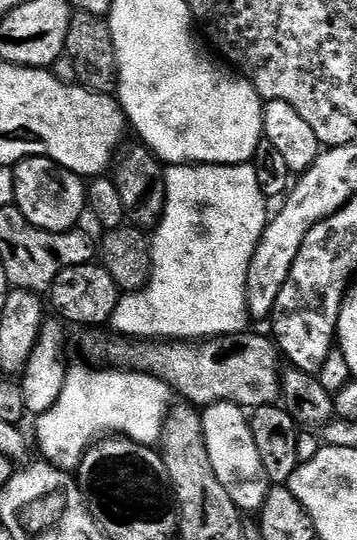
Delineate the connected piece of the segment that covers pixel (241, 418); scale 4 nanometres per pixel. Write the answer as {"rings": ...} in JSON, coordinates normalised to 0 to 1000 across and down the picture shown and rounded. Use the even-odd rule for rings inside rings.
{"rings":[[[613,743],[605,750],[577,752],[563,770],[585,854],[597,857],[597,872],[608,872],[608,887],[619,887],[619,902],[630,902],[641,924],[653,924],[658,943],[731,944],[765,898],[748,889],[748,874],[731,857],[731,835],[720,831],[695,767],[672,750]]]}

